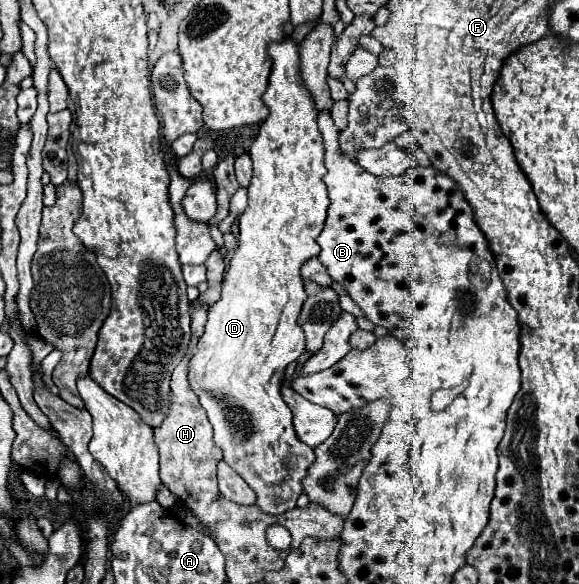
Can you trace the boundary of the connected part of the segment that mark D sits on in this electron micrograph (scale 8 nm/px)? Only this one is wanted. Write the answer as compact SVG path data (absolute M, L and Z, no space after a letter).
M284 36L282 42L272 42L268 46L268 54L272 54L274 60L270 84L262 96L268 106L268 118L262 122L248 150L254 162L254 176L248 186L250 202L240 216L238 248L224 274L222 298L208 310L206 330L188 372L190 388L208 412L210 424L214 426L214 442L222 448L224 462L228 462L228 466L256 492L256 506L266 514L284 514L296 508L296 498L302 494L302 478L310 462L314 462L314 450L298 440L292 426L292 410L280 394L284 368L298 360L306 348L304 332L298 326L298 316L306 300L300 266L304 260L320 254L316 238L324 226L328 208L326 184L322 182L326 174L324 140L316 126L318 110L300 76L298 46L300 44L292 36Z

